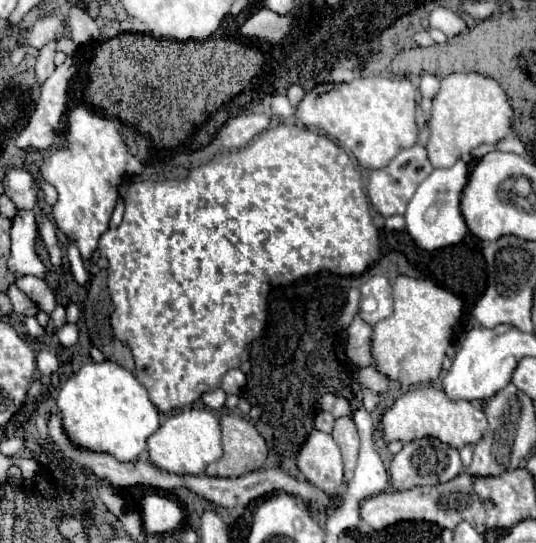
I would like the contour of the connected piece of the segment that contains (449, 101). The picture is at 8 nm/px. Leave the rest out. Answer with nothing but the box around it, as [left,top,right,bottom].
[427,74,513,168]

